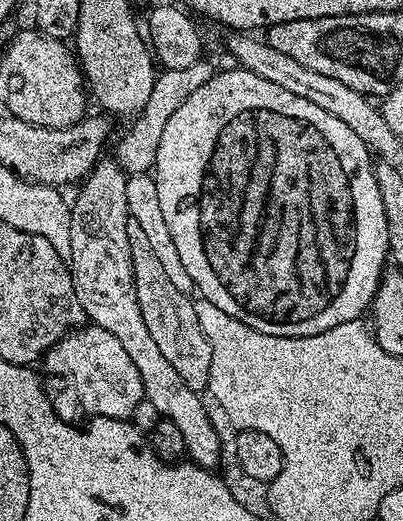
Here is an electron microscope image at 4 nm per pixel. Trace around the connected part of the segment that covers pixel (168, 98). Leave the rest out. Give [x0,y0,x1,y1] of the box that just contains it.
[114,60,214,174]

